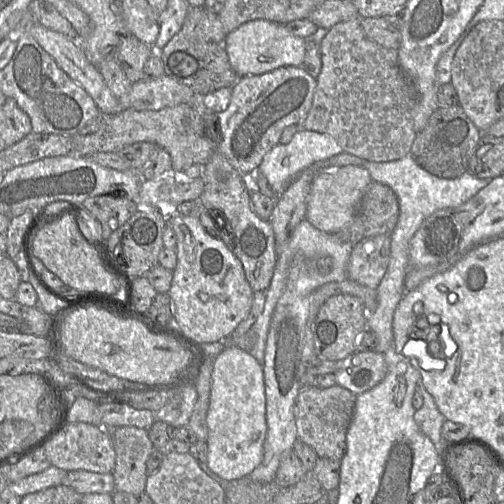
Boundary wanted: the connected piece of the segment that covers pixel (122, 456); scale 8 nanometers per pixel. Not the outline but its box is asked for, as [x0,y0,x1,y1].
[109,426,154,496]

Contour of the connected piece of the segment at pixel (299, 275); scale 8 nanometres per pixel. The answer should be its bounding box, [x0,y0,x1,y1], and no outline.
[249,219,354,366]

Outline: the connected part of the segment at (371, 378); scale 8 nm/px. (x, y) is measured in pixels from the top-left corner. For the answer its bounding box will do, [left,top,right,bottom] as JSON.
[334,350,386,396]

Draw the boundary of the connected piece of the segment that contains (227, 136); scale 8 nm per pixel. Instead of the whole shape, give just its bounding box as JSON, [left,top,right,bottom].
[209,66,317,175]

